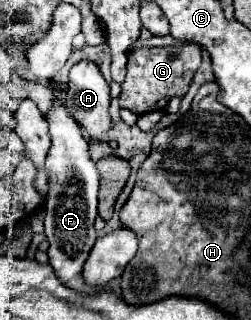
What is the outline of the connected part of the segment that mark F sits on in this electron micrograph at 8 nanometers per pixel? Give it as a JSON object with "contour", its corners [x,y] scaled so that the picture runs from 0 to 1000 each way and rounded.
{"contour":[[[207,259],[199,284],[215,297],[207,334],[183,378],[199,384],[207,459],[183,491],[183,547],[191,547],[191,609],[183,609],[183,741],[199,759],[191,803],[223,859],[263,884],[311,853],[343,822],[343,803],[382,753],[375,684],[390,672],[390,522],[359,491],[351,441],[319,416],[319,391],[271,359],[239,297],[263,278],[239,259]]]}

